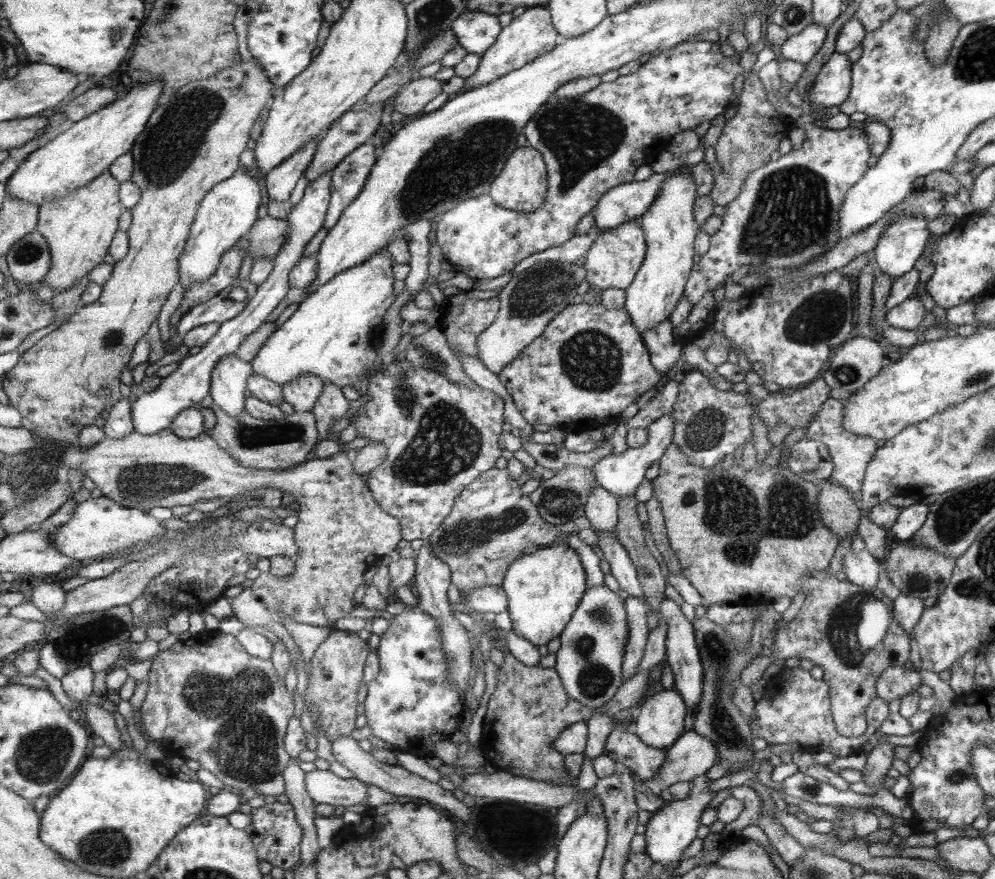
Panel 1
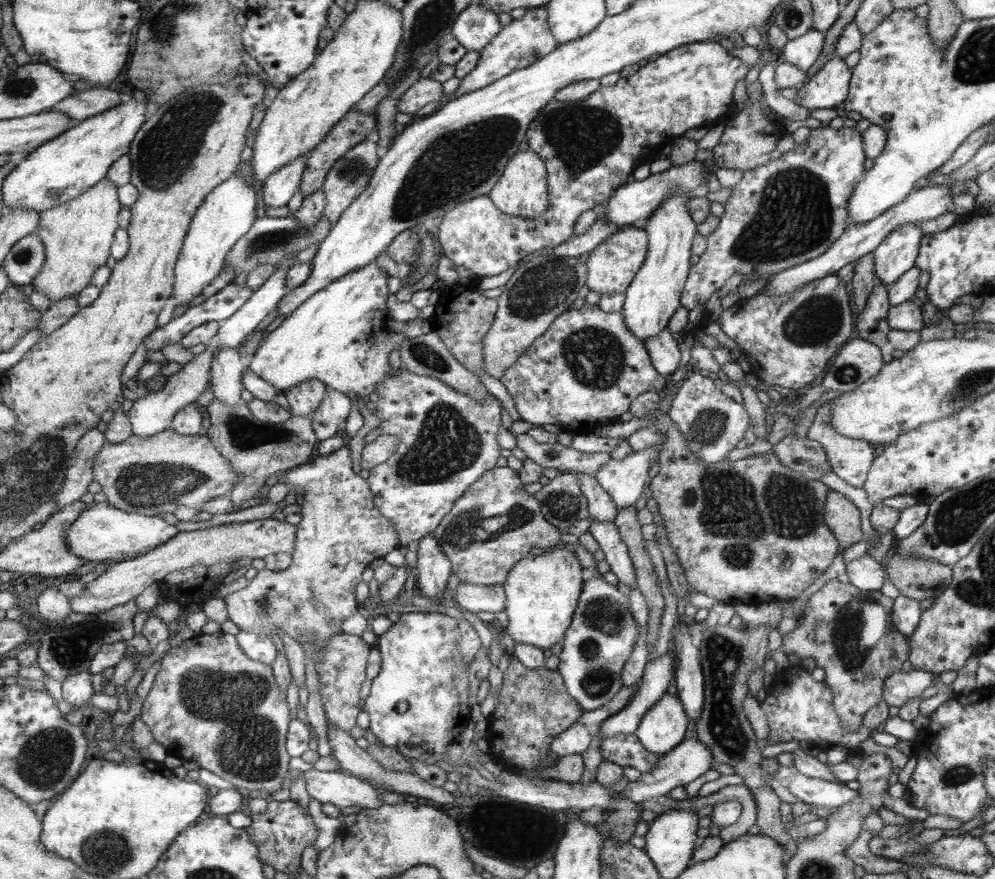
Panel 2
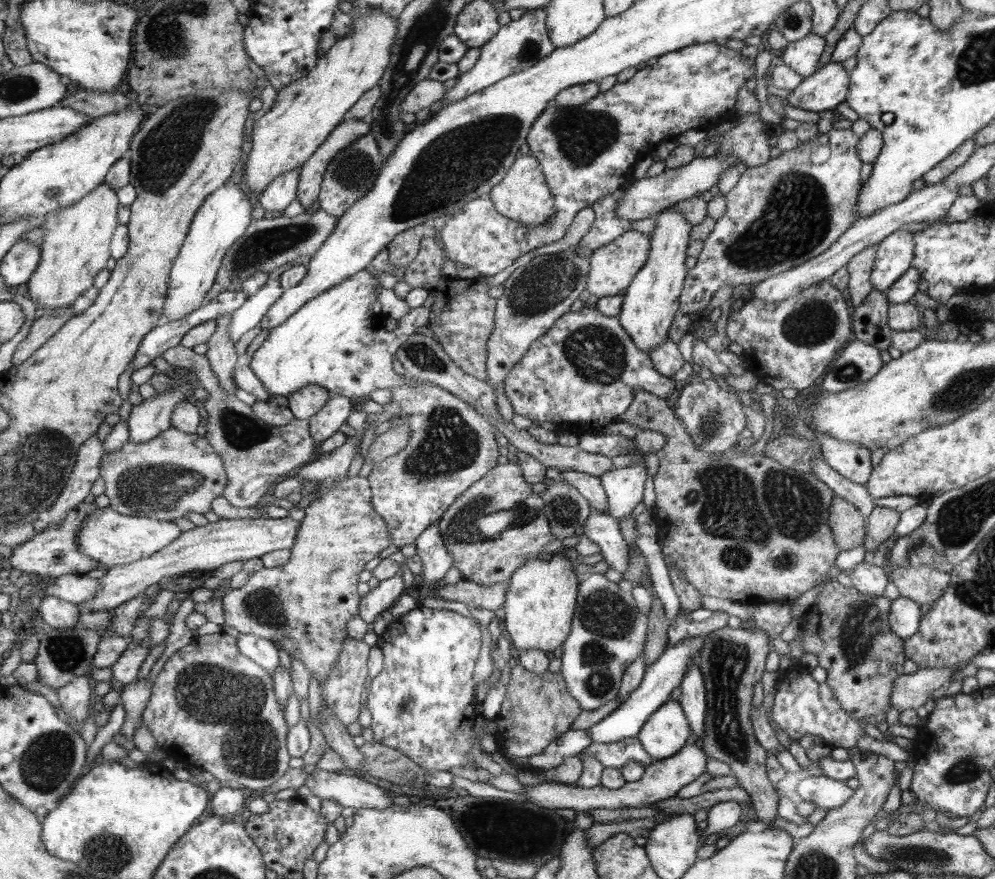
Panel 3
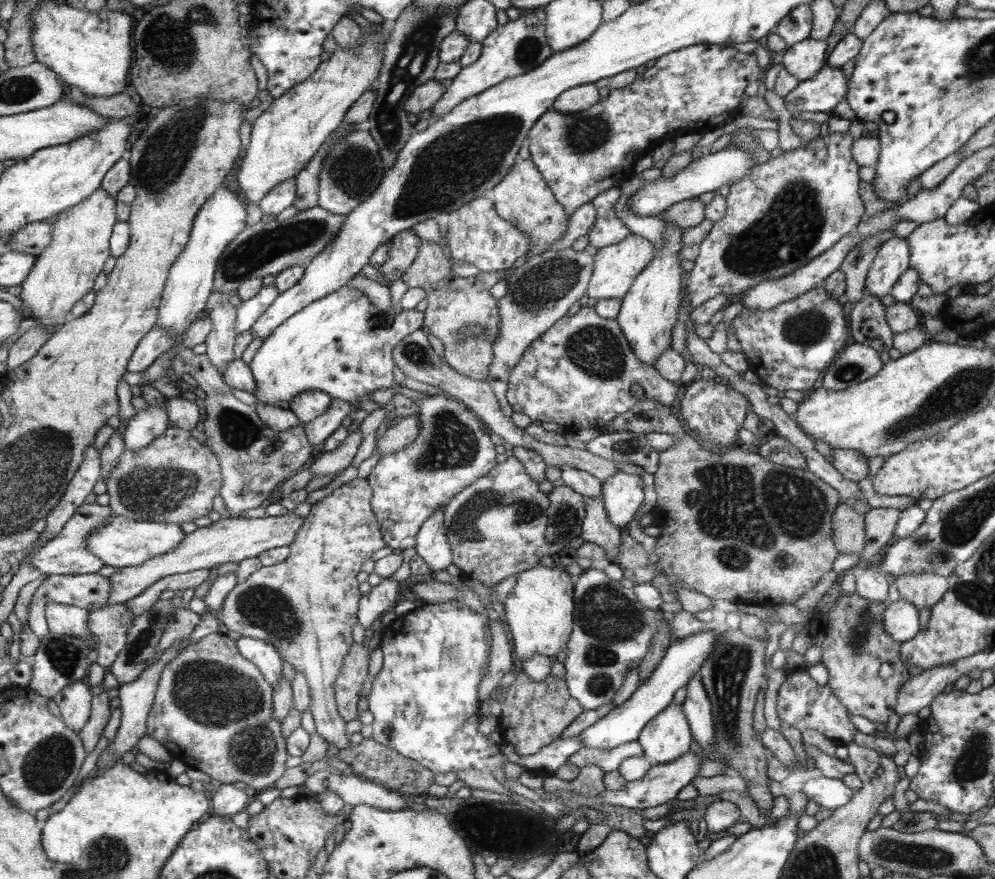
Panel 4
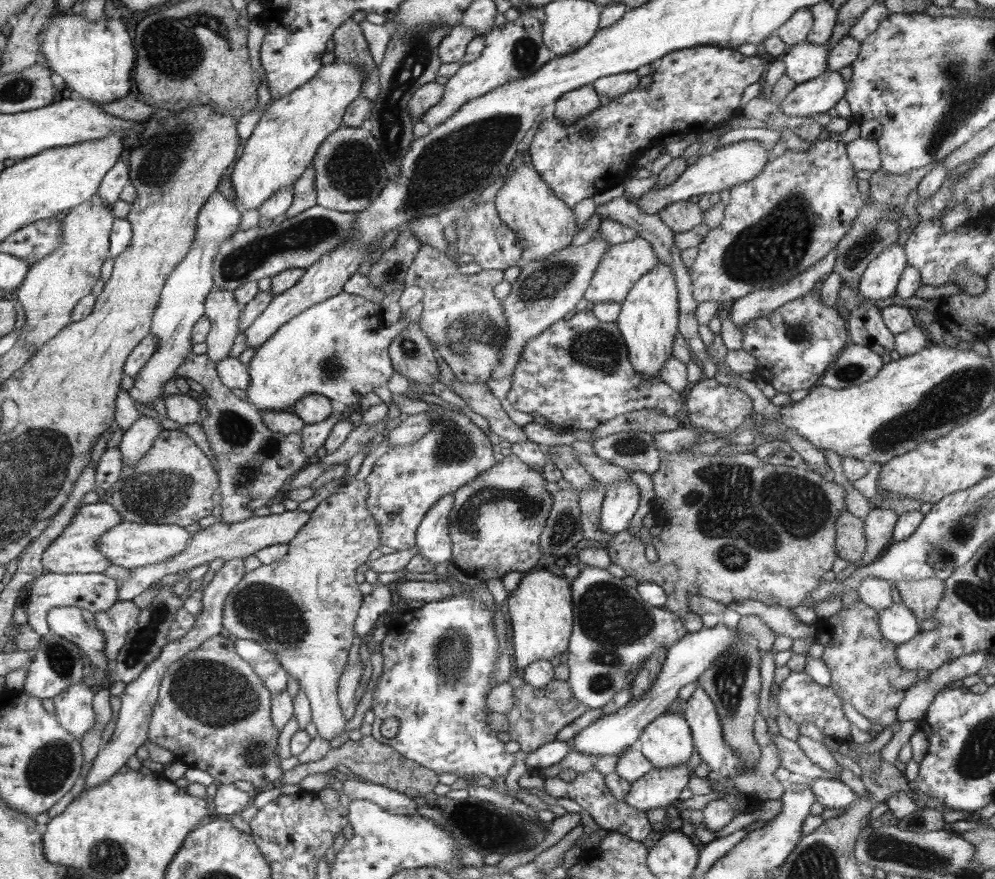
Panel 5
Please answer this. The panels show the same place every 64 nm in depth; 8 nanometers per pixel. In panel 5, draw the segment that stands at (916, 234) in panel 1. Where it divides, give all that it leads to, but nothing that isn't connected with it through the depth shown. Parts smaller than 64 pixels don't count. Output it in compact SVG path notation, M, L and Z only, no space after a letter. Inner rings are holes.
M897 242L884 249L869 262L856 285L865 300L875 303L876 300L886 300L897 294L901 274L908 265L905 247Z

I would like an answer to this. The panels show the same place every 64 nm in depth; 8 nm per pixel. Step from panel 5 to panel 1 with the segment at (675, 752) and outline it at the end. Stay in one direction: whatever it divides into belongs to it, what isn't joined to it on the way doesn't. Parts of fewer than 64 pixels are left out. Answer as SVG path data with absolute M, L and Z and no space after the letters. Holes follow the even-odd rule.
M661 688L638 707L632 732L650 746L667 749L684 734L686 714L686 702L678 691Z

